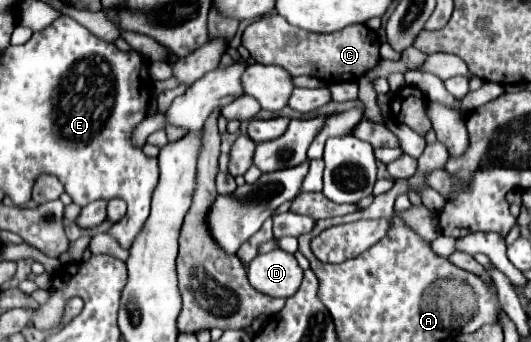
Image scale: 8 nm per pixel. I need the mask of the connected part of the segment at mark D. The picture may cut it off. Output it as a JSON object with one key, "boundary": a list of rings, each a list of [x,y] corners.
{"boundary":[[[280,248],[258,254],[248,266],[248,282],[258,290],[274,298],[288,298],[292,296],[302,282],[302,268],[298,266],[296,258]]]}

